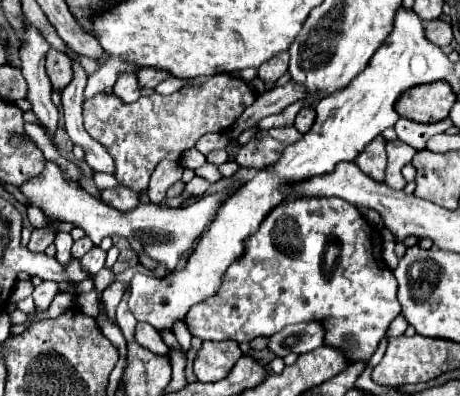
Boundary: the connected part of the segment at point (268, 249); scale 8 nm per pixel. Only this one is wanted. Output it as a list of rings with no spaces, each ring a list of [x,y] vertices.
[[[313,197],[313,199],[291,199],[291,201],[285,201],[279,207],[275,207],[265,217],[265,221],[261,223],[259,231],[247,239],[245,255],[241,255],[227,269],[227,277],[223,279],[223,287],[219,289],[219,293],[215,297],[207,299],[207,303],[199,303],[199,305],[191,307],[191,315],[187,315],[187,327],[189,327],[193,337],[199,337],[203,341],[225,341],[225,339],[231,339],[231,341],[237,341],[237,343],[245,343],[245,341],[251,341],[255,337],[269,337],[275,331],[281,331],[283,327],[293,325],[293,323],[319,321],[325,327],[325,339],[323,339],[325,345],[341,351],[349,363],[357,363],[357,361],[365,361],[367,363],[371,359],[371,355],[375,353],[379,341],[385,337],[387,327],[391,325],[391,321],[401,313],[401,307],[399,307],[399,301],[397,301],[397,295],[395,295],[395,291],[397,291],[395,275],[393,275],[393,271],[387,269],[387,265],[381,265],[375,259],[375,253],[371,251],[371,247],[373,245],[371,245],[371,235],[367,233],[367,223],[365,223],[361,213],[351,203],[335,199],[335,197],[333,199],[329,199],[329,197]]]

